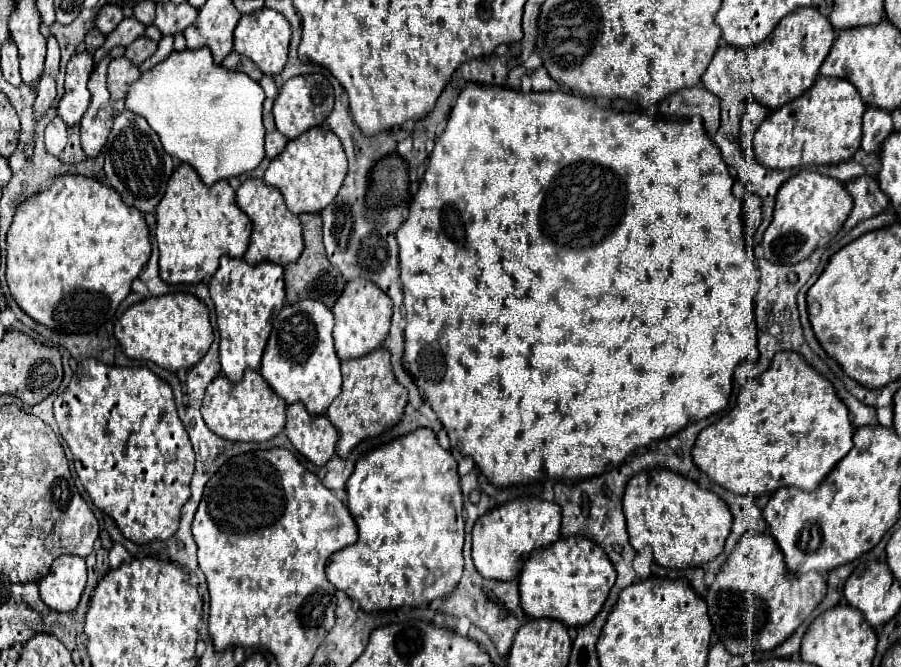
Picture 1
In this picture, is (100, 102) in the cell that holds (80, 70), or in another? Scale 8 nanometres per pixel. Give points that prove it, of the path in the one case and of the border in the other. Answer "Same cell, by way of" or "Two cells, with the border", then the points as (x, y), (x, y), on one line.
Two cells, with the border (80, 125), (81, 118), (91, 103), (88, 81), (94, 69)

